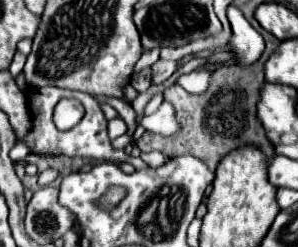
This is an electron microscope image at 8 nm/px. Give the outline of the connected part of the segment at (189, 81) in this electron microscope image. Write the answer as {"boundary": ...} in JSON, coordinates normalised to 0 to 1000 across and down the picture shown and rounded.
{"boundary":[[[641,291],[641,300],[614,300],[601,308],[601,340],[641,372],[641,381],[668,381],[668,372],[688,372],[695,364],[695,340],[701,340],[701,291]]]}

